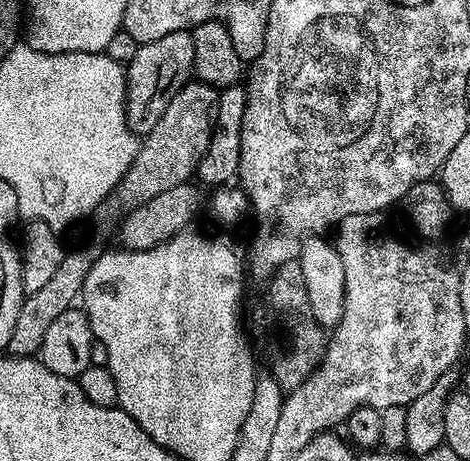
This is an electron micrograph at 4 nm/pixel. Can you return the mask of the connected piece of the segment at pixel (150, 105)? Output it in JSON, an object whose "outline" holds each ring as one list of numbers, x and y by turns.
{"outline":[[191,31,169,33,157,41,138,44,136,53,125,67,127,73,127,124,142,137,161,121,169,101,177,97,181,88,188,86,193,75,193,37]]}

